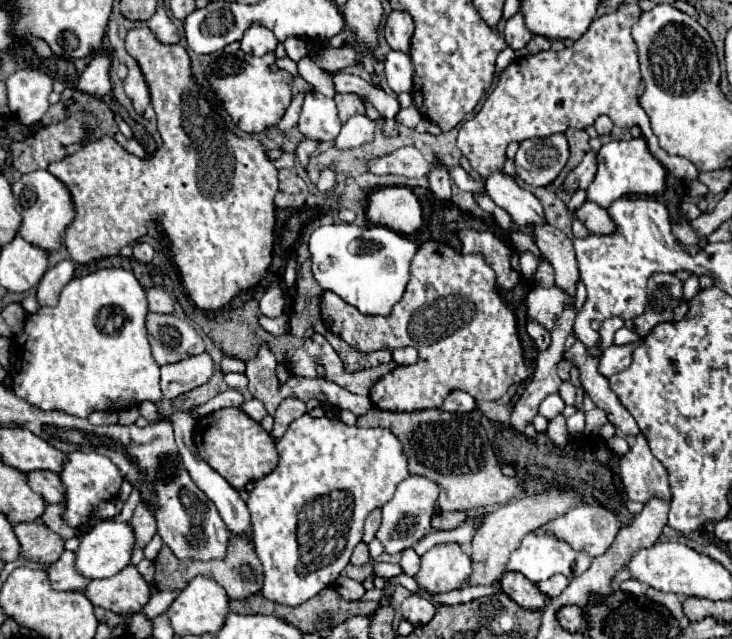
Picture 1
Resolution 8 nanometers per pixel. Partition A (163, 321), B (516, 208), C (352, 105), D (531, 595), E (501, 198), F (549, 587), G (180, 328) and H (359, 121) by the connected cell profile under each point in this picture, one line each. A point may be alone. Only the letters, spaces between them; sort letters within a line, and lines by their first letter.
A G
B E
C
D
F
H

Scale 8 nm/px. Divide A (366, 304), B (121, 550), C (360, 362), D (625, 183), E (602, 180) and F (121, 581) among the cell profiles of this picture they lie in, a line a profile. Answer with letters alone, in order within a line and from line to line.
A
B
C
D E
F

